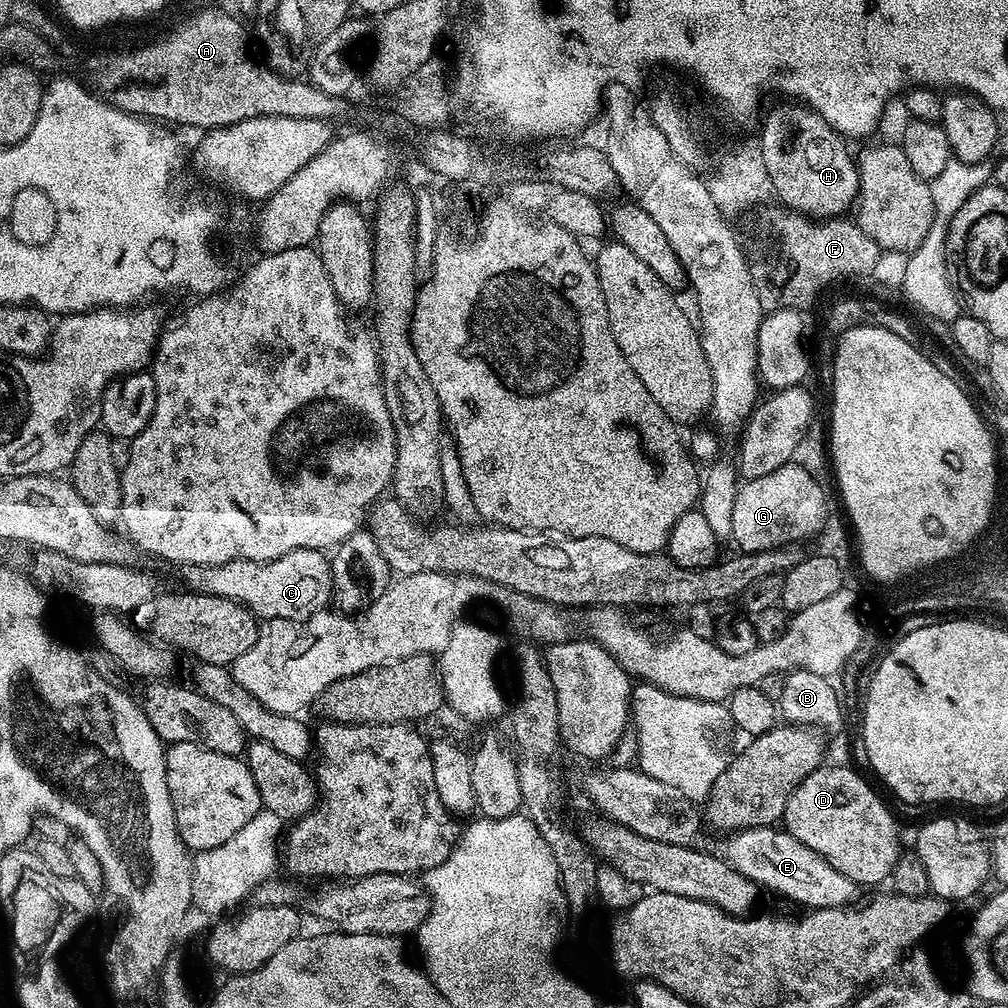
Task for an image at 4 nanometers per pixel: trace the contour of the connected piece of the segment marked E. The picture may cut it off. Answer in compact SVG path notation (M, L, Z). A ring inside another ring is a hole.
M783 827L742 828L725 840L728 841L718 852L727 864L733 864L761 889L769 888L796 904L805 904L805 909L847 908L857 903L856 895L862 892L861 885L834 870L826 858L810 850L810 846L802 846L802 842L785 832Z

